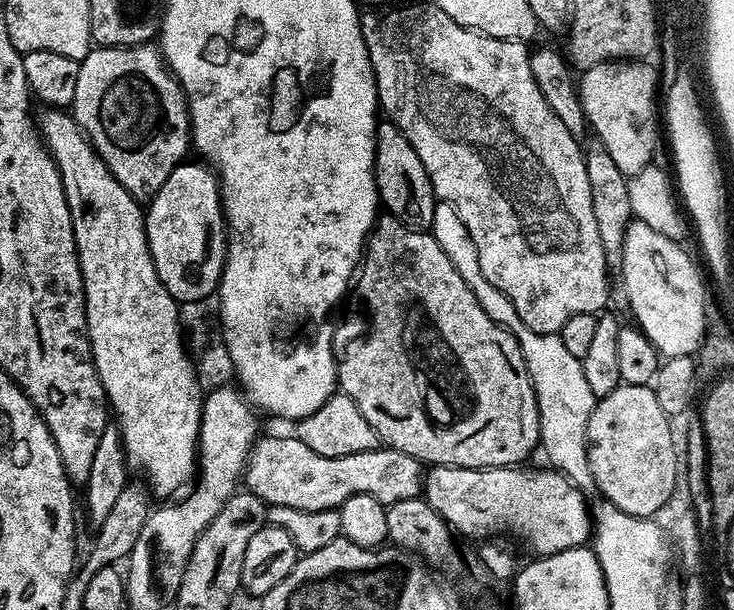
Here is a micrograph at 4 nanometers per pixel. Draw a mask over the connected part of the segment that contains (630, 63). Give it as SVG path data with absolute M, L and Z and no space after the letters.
M608 60L583 69L578 87L589 129L606 154L614 158L618 170L631 178L638 170L649 167L656 152L657 69L652 69L644 60Z

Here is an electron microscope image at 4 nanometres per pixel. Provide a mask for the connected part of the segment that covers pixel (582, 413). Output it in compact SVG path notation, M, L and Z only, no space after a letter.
M437 203L430 231L438 246L442 246L442 254L446 254L454 270L462 274L462 282L466 282L474 298L478 298L482 310L486 310L486 314L490 314L490 318L518 342L526 370L532 379L532 388L536 392L536 405L540 411L539 447L542 452L544 448L544 456L549 460L547 463L563 474L585 497L595 497L598 489L588 457L588 423L598 398L586 382L583 363L574 358L570 350L566 350L566 345L557 333L530 330L530 326L518 318L518 310L514 310L510 298L506 298L498 286L490 286L490 282L486 282L486 274L482 274L482 265L478 263L478 249L470 238L470 230L462 226L462 218L458 218L458 210L454 205Z

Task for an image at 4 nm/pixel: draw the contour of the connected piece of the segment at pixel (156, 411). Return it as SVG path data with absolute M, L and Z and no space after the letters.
M48 108L44 113L38 116L38 131L45 144L48 145L48 152L56 159L56 165L62 178L62 186L66 194L66 202L70 206L70 218L74 226L74 242L76 243L76 253L80 255L80 273L84 279L84 309L88 319L88 337L92 343L92 357L98 370L98 378L104 387L104 393L108 395L108 402L113 413L120 415L118 427L120 430L120 439L124 442L124 451L130 457L130 464L133 469L141 468L148 475L147 483L153 488L156 487L160 492L172 492L179 484L187 485L193 479L194 473L198 468L198 441L200 438L200 415L204 409L204 398L206 392L200 387L197 376L197 365L193 357L188 357L188 352L184 349L185 333L182 331L180 320L180 309L178 301L162 286L158 278L158 270L154 270L154 258L150 254L150 246L146 238L146 226L144 225L145 209L141 201L135 200L128 191L110 174L106 162L92 148L92 143L84 134L84 129L76 123L75 116L59 108Z

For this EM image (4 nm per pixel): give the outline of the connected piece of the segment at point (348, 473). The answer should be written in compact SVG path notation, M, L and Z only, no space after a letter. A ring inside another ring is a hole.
M295 435L268 436L257 439L252 445L252 453L242 477L247 491L258 494L268 506L276 508L297 508L303 512L317 512L327 508L339 509L346 498L354 494L370 494L378 498L378 502L389 506L403 499L414 499L422 492L422 464L410 454L402 454L387 446L377 446L374 450L366 450L362 454L346 454L342 458L326 458L322 454L314 454L306 442L296 439ZM269 460L276 464L281 460L280 468L288 472L292 468L291 460L296 463L296 480L288 485L288 480L278 473L272 472L263 480L260 477L260 464Z

